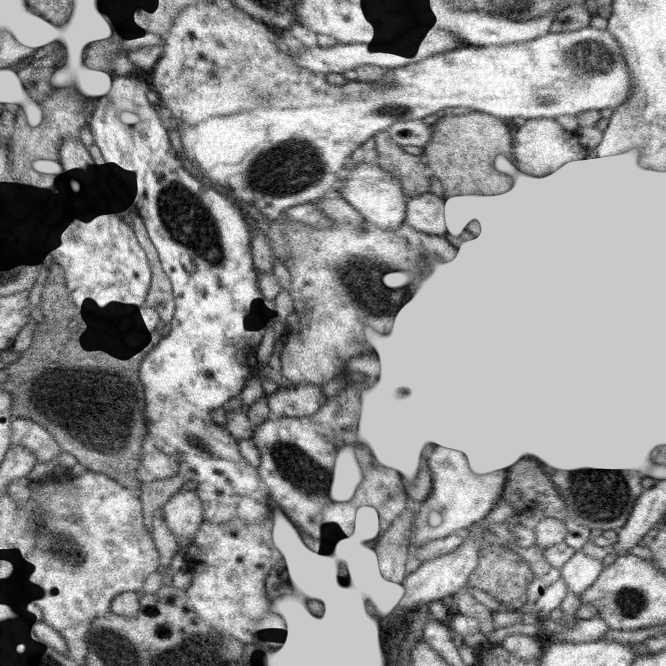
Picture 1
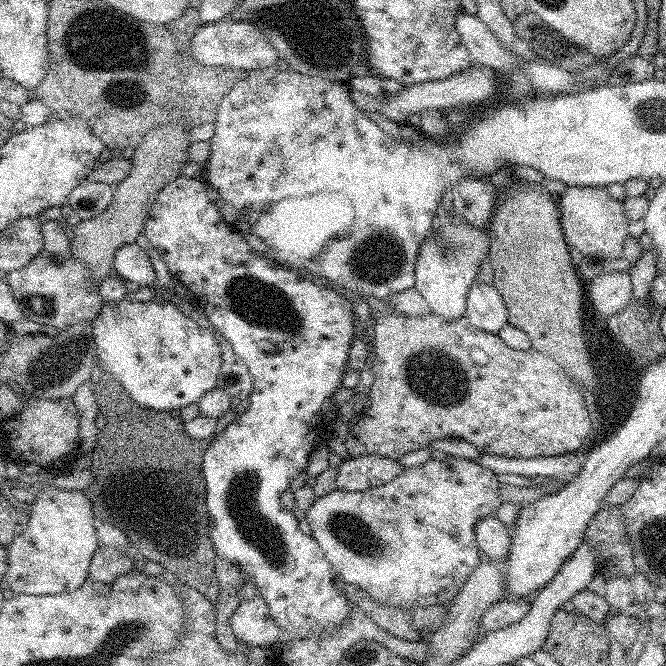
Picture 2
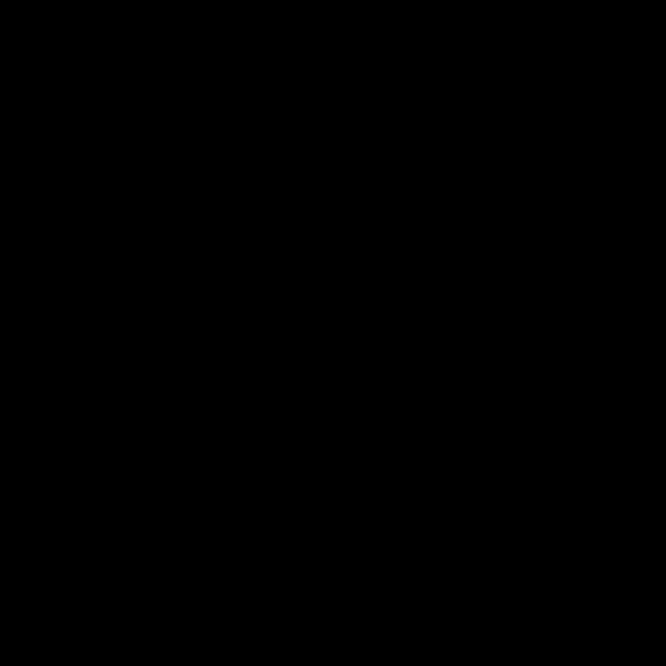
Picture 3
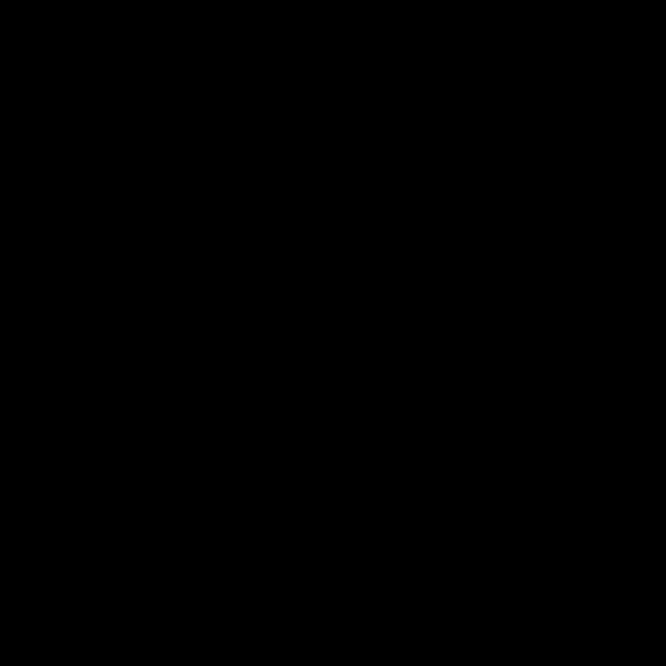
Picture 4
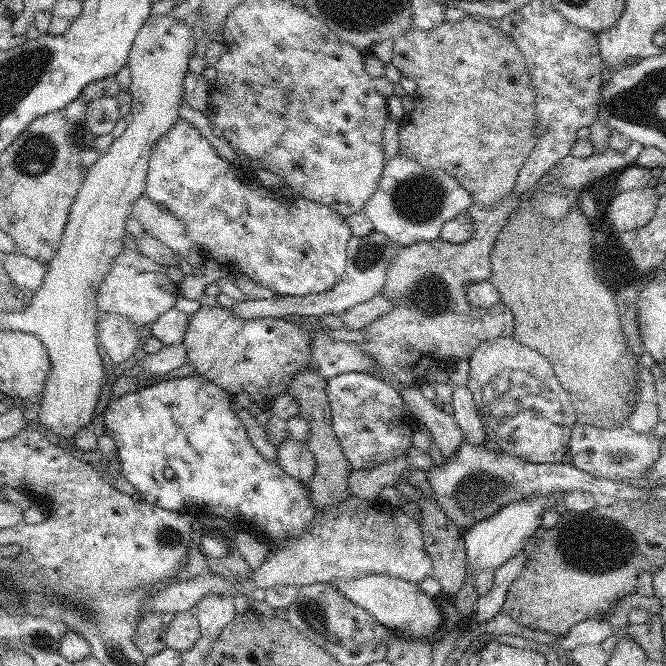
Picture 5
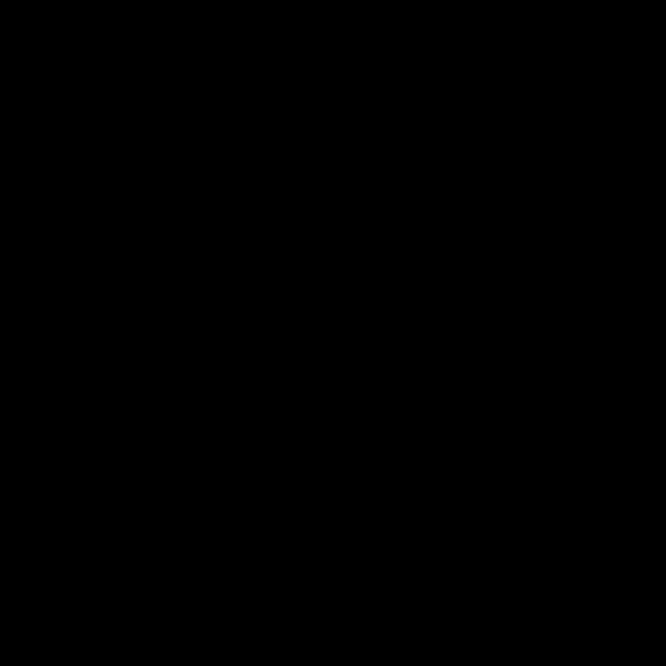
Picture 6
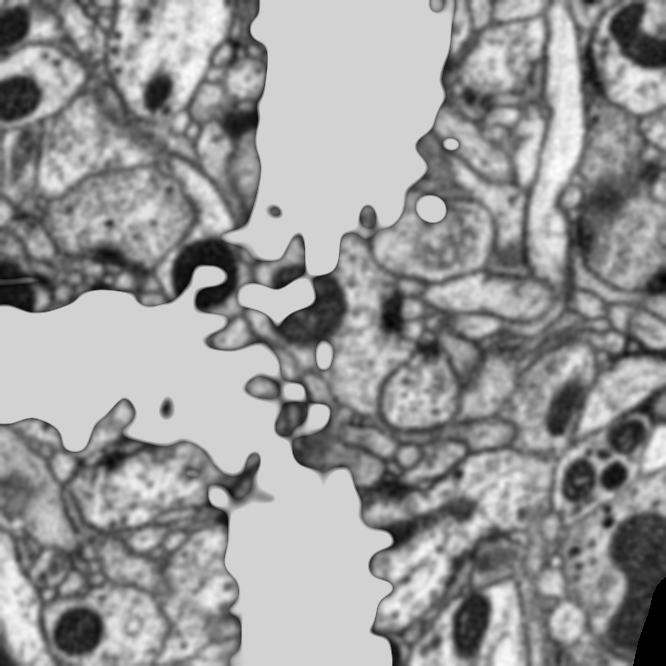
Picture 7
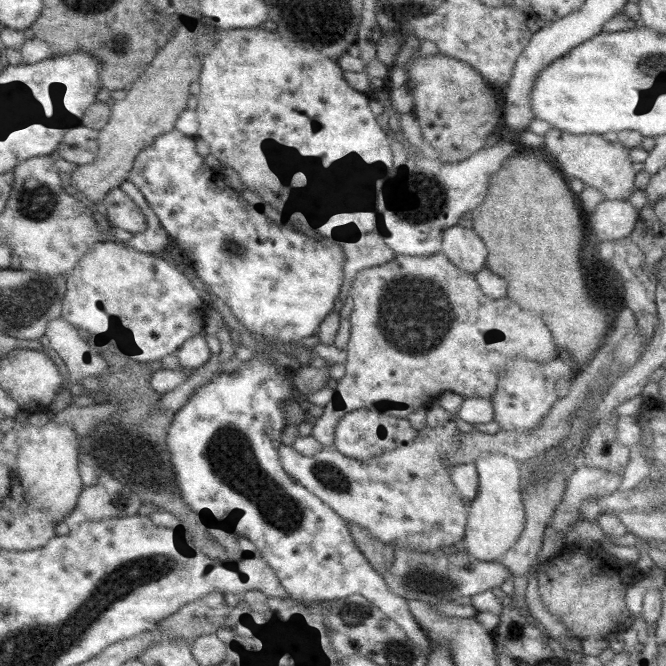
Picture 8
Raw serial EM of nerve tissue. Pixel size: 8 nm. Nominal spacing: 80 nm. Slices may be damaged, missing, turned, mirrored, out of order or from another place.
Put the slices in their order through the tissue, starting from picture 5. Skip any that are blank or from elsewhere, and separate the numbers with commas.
5, 7, 8, 2, 1

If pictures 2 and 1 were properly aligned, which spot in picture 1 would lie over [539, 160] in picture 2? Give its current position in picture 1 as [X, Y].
[486, 100]

